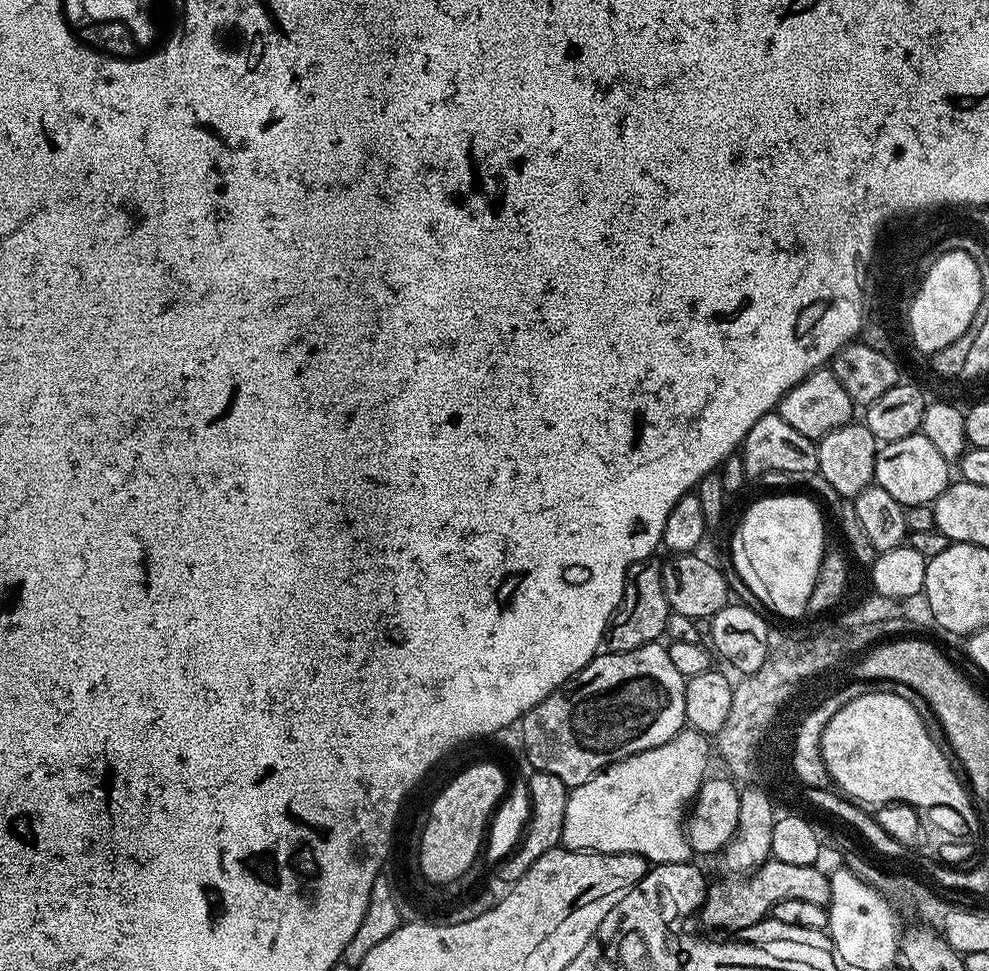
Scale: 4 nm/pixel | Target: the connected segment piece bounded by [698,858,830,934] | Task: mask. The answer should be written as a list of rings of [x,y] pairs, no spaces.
[[[769,859],[758,868],[753,868],[743,878],[728,878],[732,880],[716,880],[707,885],[704,890],[704,901],[700,904],[698,913],[699,927],[708,932],[717,928],[718,931],[728,930],[739,934],[746,927],[754,927],[757,923],[764,920],[772,911],[772,907],[778,902],[787,900],[797,900],[798,902],[814,902],[814,906],[826,906],[830,902],[830,882],[829,873],[823,872],[820,866],[811,864],[810,866],[793,866],[787,862],[778,862]]]

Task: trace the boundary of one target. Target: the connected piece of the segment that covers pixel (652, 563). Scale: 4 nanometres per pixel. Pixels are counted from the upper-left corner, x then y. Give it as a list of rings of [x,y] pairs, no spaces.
[[[655,555],[645,560],[634,562],[628,568],[624,579],[624,589],[620,604],[616,608],[612,620],[608,623],[608,631],[604,634],[603,647],[609,652],[625,652],[638,646],[657,643],[664,636],[666,618],[670,611],[666,591],[663,589],[663,570],[661,561]]]

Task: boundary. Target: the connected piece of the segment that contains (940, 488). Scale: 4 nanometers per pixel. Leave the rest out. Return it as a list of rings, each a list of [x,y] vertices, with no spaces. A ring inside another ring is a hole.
[[[915,432],[906,438],[898,438],[889,444],[881,443],[877,447],[874,482],[882,490],[886,490],[886,494],[892,495],[899,504],[903,504],[905,509],[923,504],[931,506],[948,489],[948,468],[949,460],[938,454],[938,449],[931,444],[930,438],[926,438],[921,432]]]

